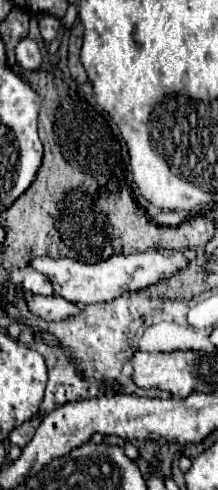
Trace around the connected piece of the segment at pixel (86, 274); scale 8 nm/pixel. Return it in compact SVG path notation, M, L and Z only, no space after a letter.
M144 251L134 255L116 255L108 261L100 261L94 265L86 265L80 261L72 261L68 257L52 259L52 257L36 257L30 261L30 267L46 275L54 287L54 295L64 297L70 303L88 305L88 303L100 303L100 301L112 301L128 291L138 291L142 287L148 287L164 277L170 277L178 269L186 267L188 259L182 253L162 253L162 251Z

